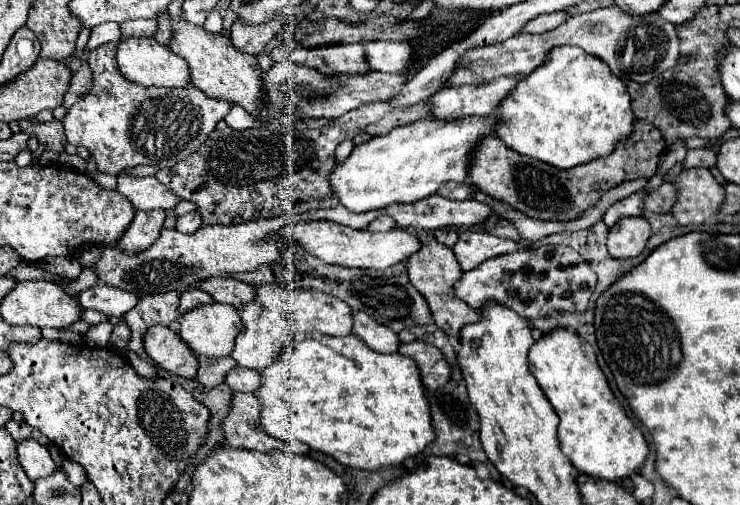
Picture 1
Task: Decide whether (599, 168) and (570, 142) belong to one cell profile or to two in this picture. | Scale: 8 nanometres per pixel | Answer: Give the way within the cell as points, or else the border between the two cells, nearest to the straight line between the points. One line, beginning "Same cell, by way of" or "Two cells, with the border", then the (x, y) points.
Two cells, with the border (535, 159), (558, 167), (558, 169), (573, 169), (578, 165), (594, 161), (594, 159), (610, 156), (619, 144), (625, 143), (627, 140)

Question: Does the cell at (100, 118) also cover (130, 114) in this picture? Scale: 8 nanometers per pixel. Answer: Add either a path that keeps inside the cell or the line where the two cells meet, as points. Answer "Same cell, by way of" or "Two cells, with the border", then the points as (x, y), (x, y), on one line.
Same cell, by way of (99, 121)

